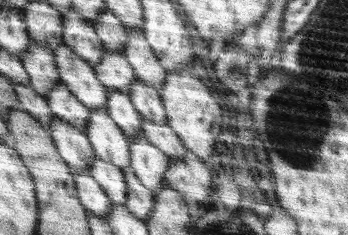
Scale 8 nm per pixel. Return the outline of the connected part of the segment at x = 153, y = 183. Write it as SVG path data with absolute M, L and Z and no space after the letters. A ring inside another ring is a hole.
M143 134L130 139L130 142L132 167L136 169L139 179L155 193L160 192L166 183L164 173L171 157Z

